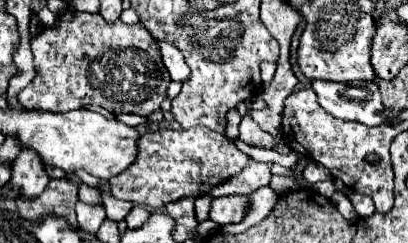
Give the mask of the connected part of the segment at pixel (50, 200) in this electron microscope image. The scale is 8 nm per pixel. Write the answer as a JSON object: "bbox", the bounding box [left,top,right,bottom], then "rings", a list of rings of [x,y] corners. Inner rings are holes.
{"bbox":[17,179,79,227],"rings":[[[53,179],[47,189],[37,195],[35,199],[17,197],[17,209],[21,217],[27,217],[29,221],[39,219],[41,215],[61,215],[65,217],[73,227],[77,227],[77,217],[73,211],[73,205],[77,203],[77,189],[79,185],[65,179]]]}

